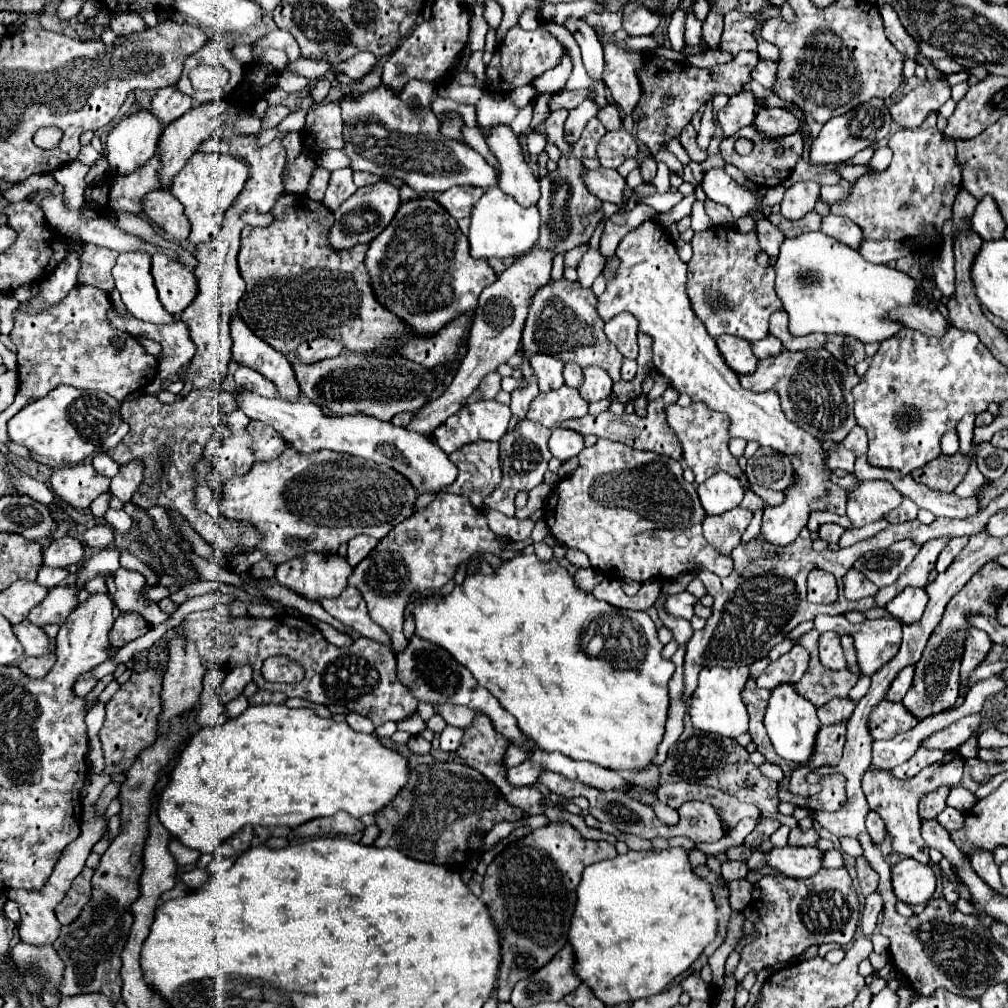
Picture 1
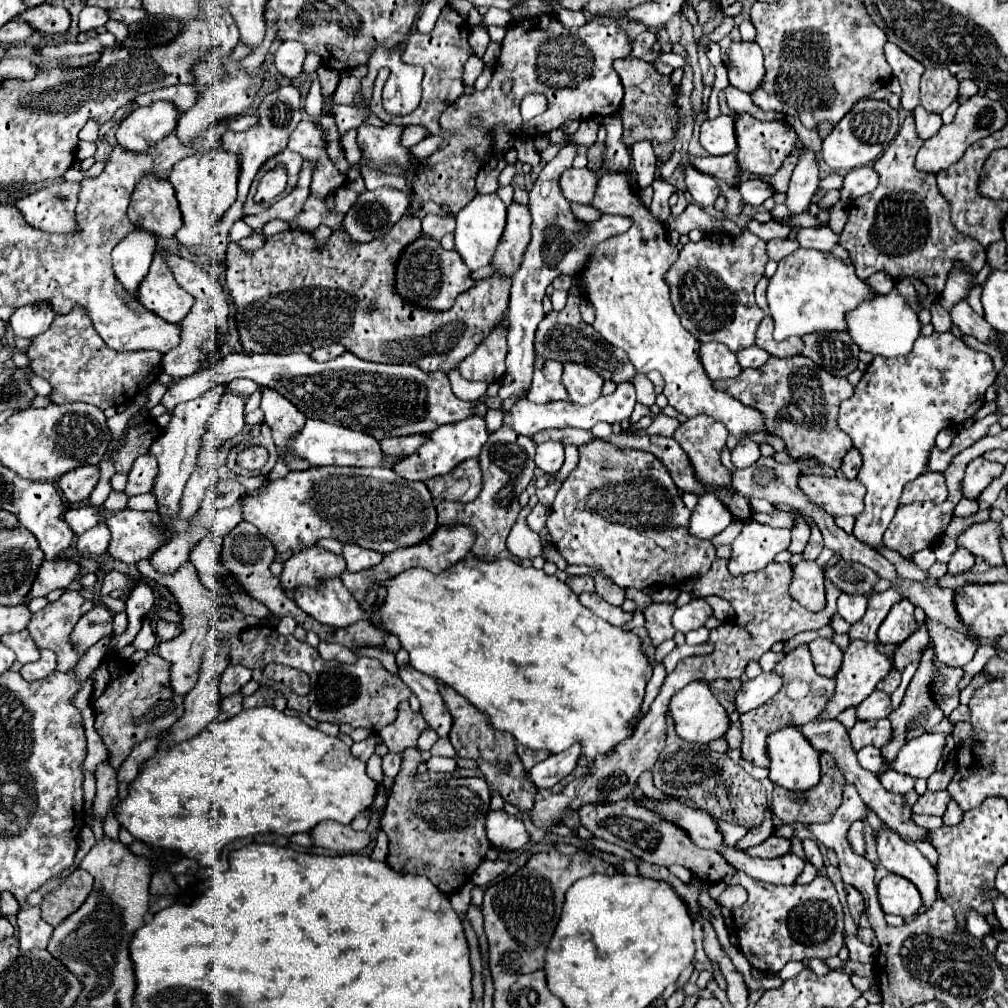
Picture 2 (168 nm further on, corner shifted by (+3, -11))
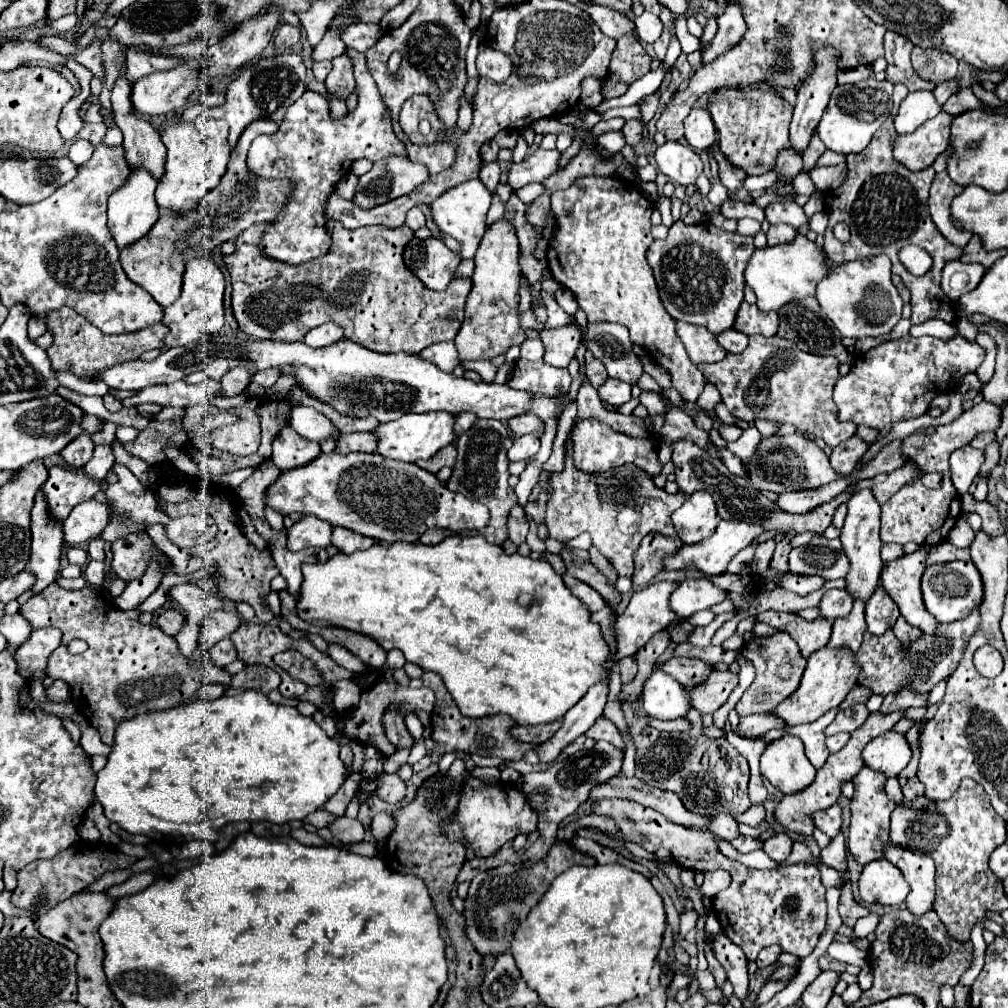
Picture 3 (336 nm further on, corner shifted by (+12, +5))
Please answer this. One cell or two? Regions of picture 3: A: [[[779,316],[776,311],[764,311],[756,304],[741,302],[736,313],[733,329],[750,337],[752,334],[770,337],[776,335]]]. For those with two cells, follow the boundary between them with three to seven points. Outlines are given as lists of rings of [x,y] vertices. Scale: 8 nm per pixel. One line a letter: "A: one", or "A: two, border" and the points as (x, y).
A: one

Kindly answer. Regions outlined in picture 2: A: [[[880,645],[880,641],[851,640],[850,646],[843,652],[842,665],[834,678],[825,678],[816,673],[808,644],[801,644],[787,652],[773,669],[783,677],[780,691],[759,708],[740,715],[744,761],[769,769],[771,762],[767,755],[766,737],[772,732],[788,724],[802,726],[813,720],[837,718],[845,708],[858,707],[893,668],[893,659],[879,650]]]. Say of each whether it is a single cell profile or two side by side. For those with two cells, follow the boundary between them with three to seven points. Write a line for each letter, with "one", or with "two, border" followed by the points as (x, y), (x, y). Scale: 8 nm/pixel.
A: two, border (833, 678), (835, 682), (834, 692), (819, 716), (820, 718)

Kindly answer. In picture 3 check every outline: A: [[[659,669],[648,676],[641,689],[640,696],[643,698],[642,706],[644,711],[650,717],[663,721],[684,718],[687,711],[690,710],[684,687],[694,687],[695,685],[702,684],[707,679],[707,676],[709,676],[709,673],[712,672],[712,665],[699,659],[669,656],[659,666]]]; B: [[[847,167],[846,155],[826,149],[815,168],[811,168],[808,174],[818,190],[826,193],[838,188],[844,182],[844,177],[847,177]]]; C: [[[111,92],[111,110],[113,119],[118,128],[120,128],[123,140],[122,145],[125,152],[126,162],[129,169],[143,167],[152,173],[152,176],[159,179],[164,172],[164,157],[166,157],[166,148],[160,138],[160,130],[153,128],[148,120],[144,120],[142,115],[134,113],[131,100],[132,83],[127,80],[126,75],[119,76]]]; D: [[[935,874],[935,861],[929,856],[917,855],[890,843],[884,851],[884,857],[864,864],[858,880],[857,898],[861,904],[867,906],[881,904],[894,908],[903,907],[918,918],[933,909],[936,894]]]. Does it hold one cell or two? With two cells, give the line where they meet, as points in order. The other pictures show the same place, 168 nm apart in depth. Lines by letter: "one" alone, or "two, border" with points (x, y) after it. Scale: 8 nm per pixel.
A: two, border (659, 670), (664, 671), (684, 686)
B: two, border (845, 163), (829, 166), (817, 165)
C: one
D: two, border (883, 858), (886, 858), (907, 882), (909, 891), (904, 899), (903, 906)

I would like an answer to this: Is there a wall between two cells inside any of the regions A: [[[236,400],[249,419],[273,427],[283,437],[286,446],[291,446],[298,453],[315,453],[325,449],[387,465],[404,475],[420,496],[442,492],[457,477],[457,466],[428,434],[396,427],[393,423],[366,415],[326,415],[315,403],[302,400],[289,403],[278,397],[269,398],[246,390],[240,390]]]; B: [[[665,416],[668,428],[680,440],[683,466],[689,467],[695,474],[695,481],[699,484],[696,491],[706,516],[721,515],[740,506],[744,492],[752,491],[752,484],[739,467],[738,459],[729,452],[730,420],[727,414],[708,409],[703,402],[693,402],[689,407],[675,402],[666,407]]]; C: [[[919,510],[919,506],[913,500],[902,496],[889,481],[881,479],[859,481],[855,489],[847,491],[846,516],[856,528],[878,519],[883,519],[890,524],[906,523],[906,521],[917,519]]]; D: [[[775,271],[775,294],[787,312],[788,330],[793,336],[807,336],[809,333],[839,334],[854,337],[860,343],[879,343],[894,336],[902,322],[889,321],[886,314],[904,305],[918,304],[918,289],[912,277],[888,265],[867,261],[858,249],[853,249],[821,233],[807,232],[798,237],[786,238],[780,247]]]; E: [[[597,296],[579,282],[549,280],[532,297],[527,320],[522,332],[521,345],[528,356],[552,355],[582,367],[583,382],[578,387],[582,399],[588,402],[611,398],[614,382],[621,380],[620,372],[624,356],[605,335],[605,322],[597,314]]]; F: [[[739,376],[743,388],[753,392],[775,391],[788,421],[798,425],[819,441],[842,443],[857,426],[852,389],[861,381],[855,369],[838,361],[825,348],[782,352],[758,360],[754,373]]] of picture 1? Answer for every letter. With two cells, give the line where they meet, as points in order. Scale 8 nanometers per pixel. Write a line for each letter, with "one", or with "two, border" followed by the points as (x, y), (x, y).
A: one
B: two, border (699, 484), (715, 472), (723, 470), (731, 474), (740, 483), (744, 491)
C: two, border (903, 496), (898, 506), (891, 509), (881, 518)
D: one
E: two, border (582, 368), (589, 364), (596, 364), (609, 375), (613, 382)
F: one

